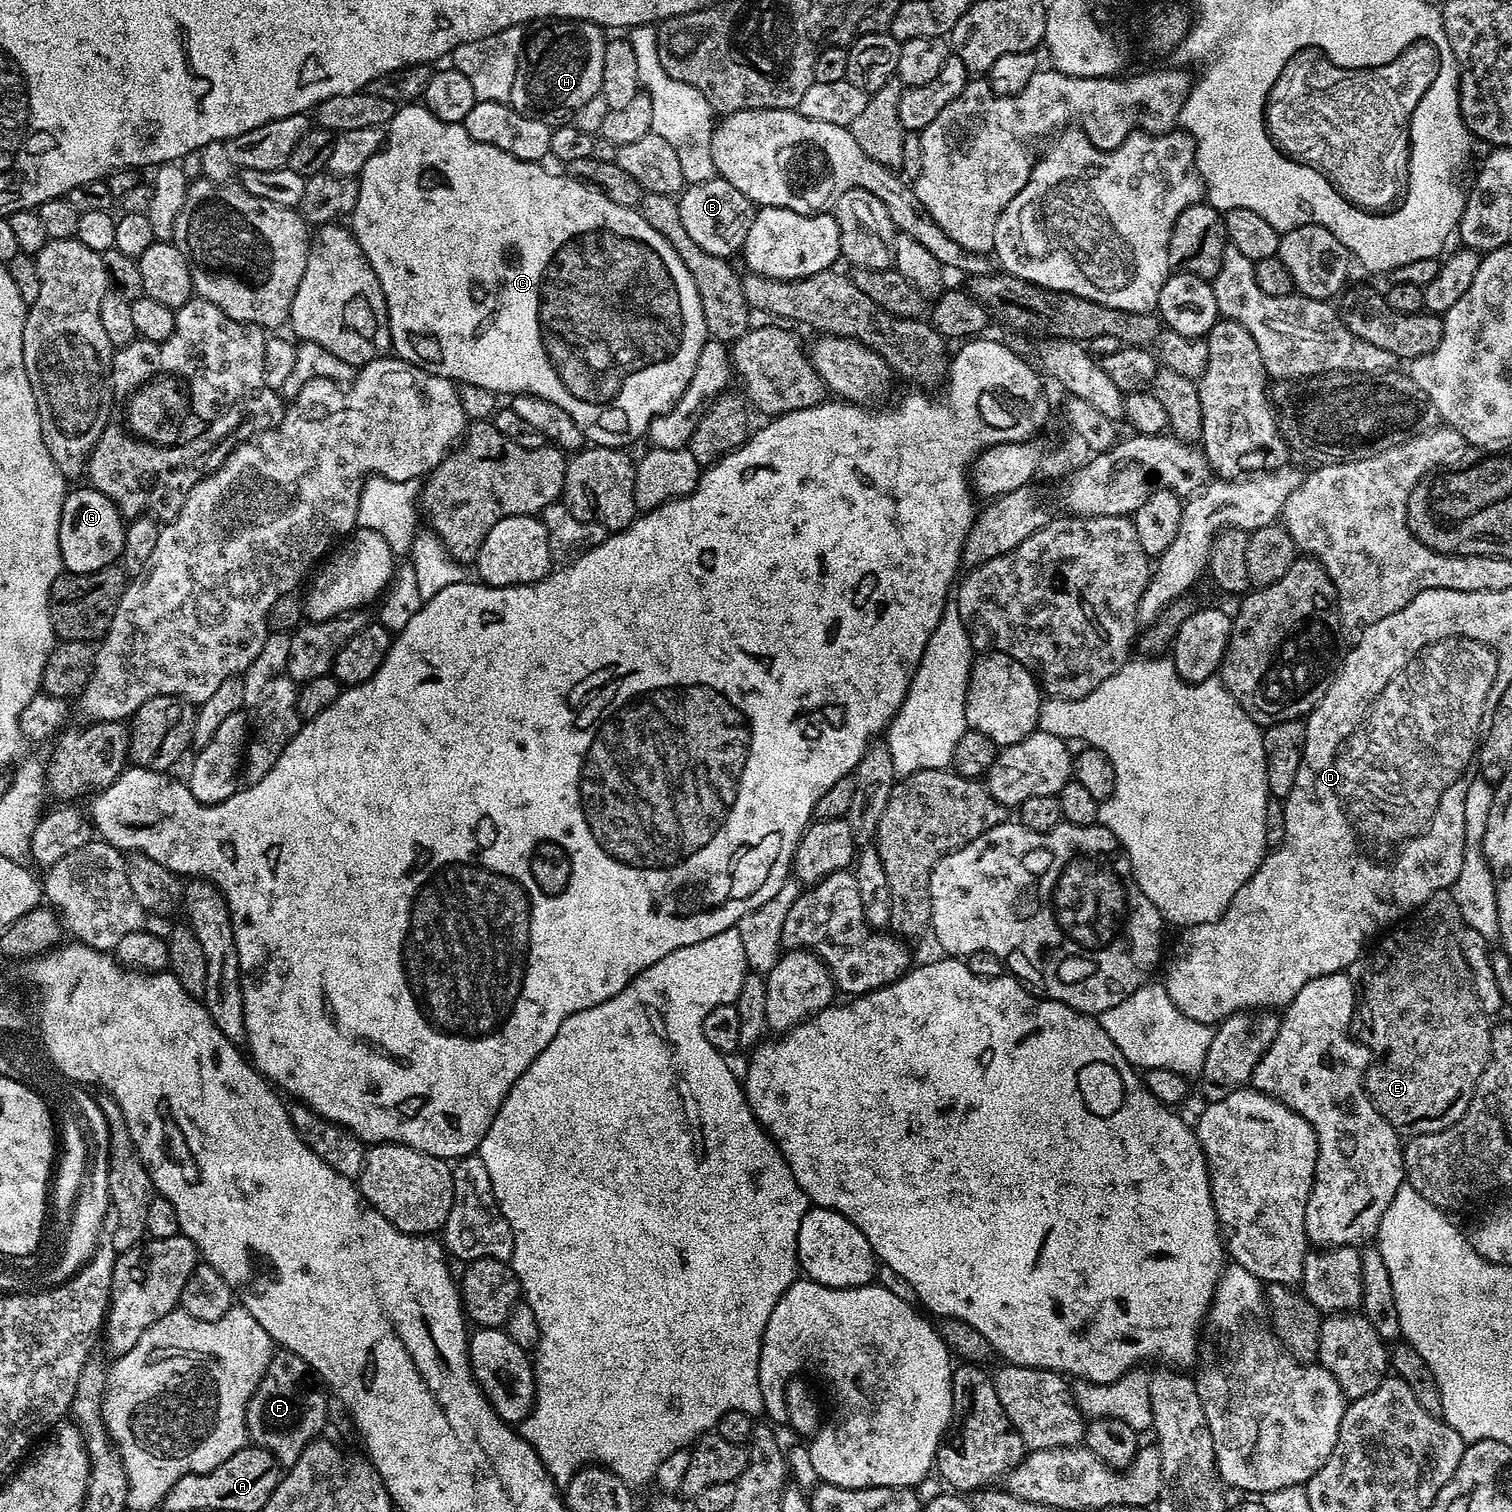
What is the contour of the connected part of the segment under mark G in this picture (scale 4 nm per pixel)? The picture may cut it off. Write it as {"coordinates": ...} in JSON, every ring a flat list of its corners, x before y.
{"coordinates":[[85,486,67,493,62,506,62,518,58,526,58,546,64,568,70,572,86,574,113,567,120,560,124,549,125,517,96,488]]}

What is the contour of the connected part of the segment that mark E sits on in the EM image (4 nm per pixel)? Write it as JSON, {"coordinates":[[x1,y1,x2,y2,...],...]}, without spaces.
{"coordinates":[[1443,888,1434,893,1426,903,1420,905,1411,919,1407,922,1397,923,1391,931,1381,935,1367,951,1352,963,1350,969,1352,982,1356,986,1358,1020,1359,1023,1360,1020,1364,1023,1364,1028,1368,1031,1366,1047,1370,1053,1370,1063,1367,1072,1364,1074,1364,1087,1368,1097,1372,1099,1373,1106,1382,1114,1382,1118,1386,1118,1388,1125,1404,1138,1421,1136,1422,1134,1434,1134,1438,1130,1446,1130,1450,1125,1458,1123,1462,1118,1462,1114,1466,1114,1468,1103,1472,1097,1472,1092,1476,1089,1478,1078,1482,1074,1482,1070,1487,1066,1488,1059,1492,1056,1492,1051,1490,1050,1490,1038,1492,1037,1490,1019,1488,1020,1483,1006,1480,1005,1482,1000,1474,987,1472,971,1468,969,1468,963,1466,958,1462,958,1462,950,1460,949,1460,932,1464,928,1464,919,1462,918,1462,913,1458,911,1458,902,1454,902,1449,889]]}

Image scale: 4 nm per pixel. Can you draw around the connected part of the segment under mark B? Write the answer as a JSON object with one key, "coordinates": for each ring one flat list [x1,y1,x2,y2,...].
{"coordinates":[[707,180,697,184,688,184,678,196,682,225,702,250,710,254,732,258,739,253,746,242,746,234,752,225,754,205,742,194,742,190,734,190,730,182]]}

